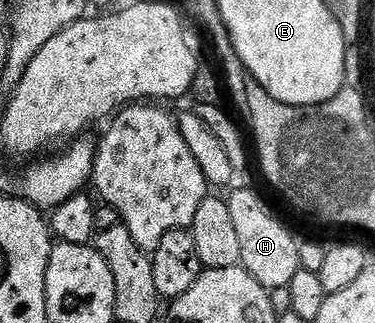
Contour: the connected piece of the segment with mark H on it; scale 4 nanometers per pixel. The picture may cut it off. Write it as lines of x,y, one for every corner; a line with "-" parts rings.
249,187
246,189
232,189
229,194
227,194
226,200
228,206
230,207
230,215
234,218
234,232
238,234
238,244
242,247
242,259
240,260
240,265
247,273
250,274
251,277
257,281
262,288
267,289
269,291
273,289
286,289
289,287
291,280
294,279
294,275
297,275
300,271
300,247
297,241
297,238
292,238
292,233
290,230
287,229
286,226
280,222
280,217
278,214
275,213
274,210
271,209
270,206
267,205
266,202
263,201
262,198
259,197
258,194
255,193
255,188

